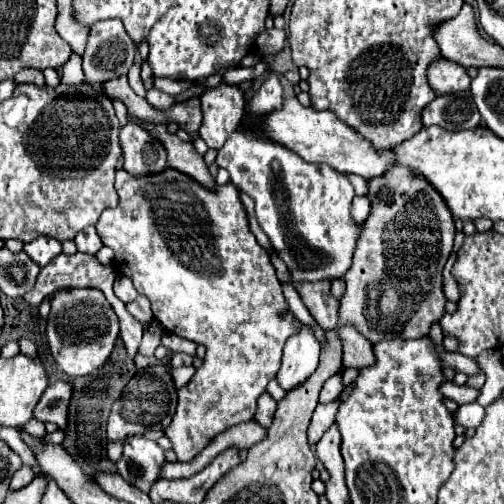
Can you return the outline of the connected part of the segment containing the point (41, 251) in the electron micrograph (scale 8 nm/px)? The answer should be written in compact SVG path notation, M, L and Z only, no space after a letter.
M41 236L37 240L33 240L31 244L25 244L23 252L43 268L43 264L49 264L57 254L61 254L61 242L55 238L47 238Z

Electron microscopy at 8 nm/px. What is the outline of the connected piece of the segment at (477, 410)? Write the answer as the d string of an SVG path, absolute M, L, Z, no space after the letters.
M477 402L459 404L457 410L453 412L453 420L455 420L455 424L461 424L465 428L477 428L483 420L483 406L479 406Z

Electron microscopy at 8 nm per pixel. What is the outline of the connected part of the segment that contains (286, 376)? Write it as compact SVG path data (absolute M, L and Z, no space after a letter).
M303 324L299 334L291 336L285 342L283 350L283 364L277 372L277 380L285 390L299 386L307 376L311 376L319 364L319 350L321 344L315 338L311 326Z

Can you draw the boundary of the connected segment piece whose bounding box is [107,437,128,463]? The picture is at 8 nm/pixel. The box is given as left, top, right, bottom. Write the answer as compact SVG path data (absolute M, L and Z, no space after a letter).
M125 437L123 440L107 443L107 456L112 462L115 463L122 456L123 446L126 444L127 439L128 437Z

